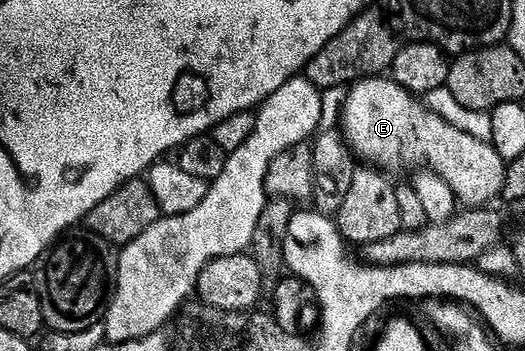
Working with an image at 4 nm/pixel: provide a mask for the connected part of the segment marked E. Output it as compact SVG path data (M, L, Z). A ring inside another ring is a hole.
M391 78L357 80L351 85L339 127L353 156L365 165L388 174L423 166L429 172L437 172L454 190L457 201L469 209L491 205L491 200L503 193L506 162L498 150L490 142L479 141L446 122Z

